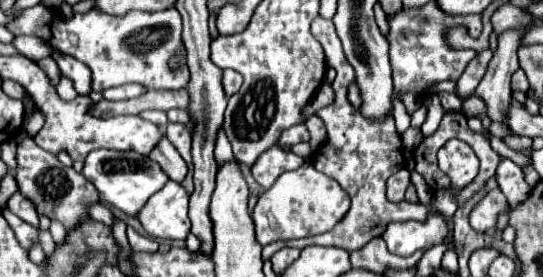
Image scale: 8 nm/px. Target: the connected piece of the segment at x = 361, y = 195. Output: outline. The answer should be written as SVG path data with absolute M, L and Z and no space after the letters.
M318 16L312 22L312 34L324 46L328 66L332 66L336 70L336 78L332 82L332 88L336 92L336 100L334 100L334 104L330 104L328 108L318 112L318 116L326 124L328 138L326 138L326 144L314 154L312 164L316 170L334 178L350 194L352 206L350 206L348 214L330 232L318 234L318 236L308 236L308 238L298 238L298 240L278 240L274 244L264 246L264 250L262 250L264 260L270 258L276 250L280 250L284 246L306 248L312 244L322 244L322 246L338 246L342 250L352 252L352 250L362 248L372 238L380 236L380 232L384 232L386 224L398 222L398 220L420 220L422 222L422 220L426 220L426 214L428 214L428 208L424 204L410 204L406 200L402 200L400 204L394 204L388 200L386 180L394 172L404 168L402 138L396 132L394 118L386 116L382 120L368 120L366 116L362 116L360 110L356 110L350 104L348 88L350 88L350 84L354 84L354 68L350 66L350 62L344 56L342 42L338 40L338 32L334 28L334 22Z

